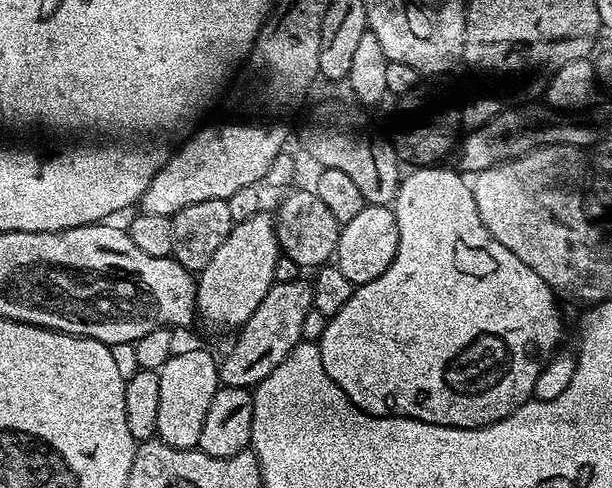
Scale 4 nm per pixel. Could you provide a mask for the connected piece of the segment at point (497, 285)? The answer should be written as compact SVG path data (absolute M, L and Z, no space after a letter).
M416 167L413 173L403 178L400 189L396 193L394 212L398 223L398 251L394 263L386 267L378 279L365 285L355 286L352 298L334 316L328 318L328 325L318 342L322 355L322 367L326 367L326 375L334 379L336 386L348 397L348 400L364 413L373 413L375 417L413 417L426 423L445 425L455 429L477 429L483 425L494 423L498 419L506 419L518 407L527 403L536 392L536 380L542 368L535 357L547 359L557 352L556 344L564 333L564 325L560 322L558 298L552 288L514 251L502 247L490 231L486 231L486 223L482 223L482 215L478 215L478 207L474 203L471 184L455 168L436 169L440 167Z

